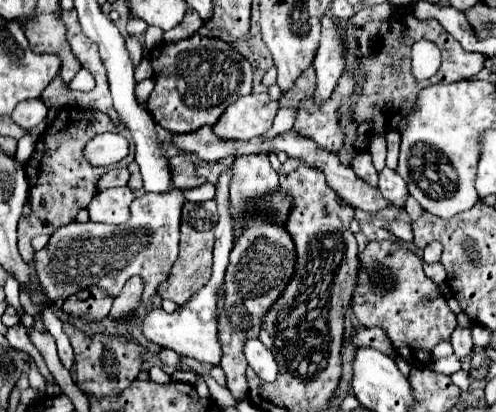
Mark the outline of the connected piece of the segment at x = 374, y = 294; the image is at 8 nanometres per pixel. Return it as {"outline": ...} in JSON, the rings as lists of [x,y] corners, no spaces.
{"outline":[[[372,241],[358,255],[362,263],[358,287],[352,297],[352,313],[364,327],[382,327],[392,341],[392,347],[410,363],[410,351],[416,355],[426,355],[440,341],[450,341],[452,331],[456,329],[456,315],[450,311],[444,295],[438,293],[438,285],[426,277],[422,269],[422,259],[408,251],[406,247],[394,241]]]}

